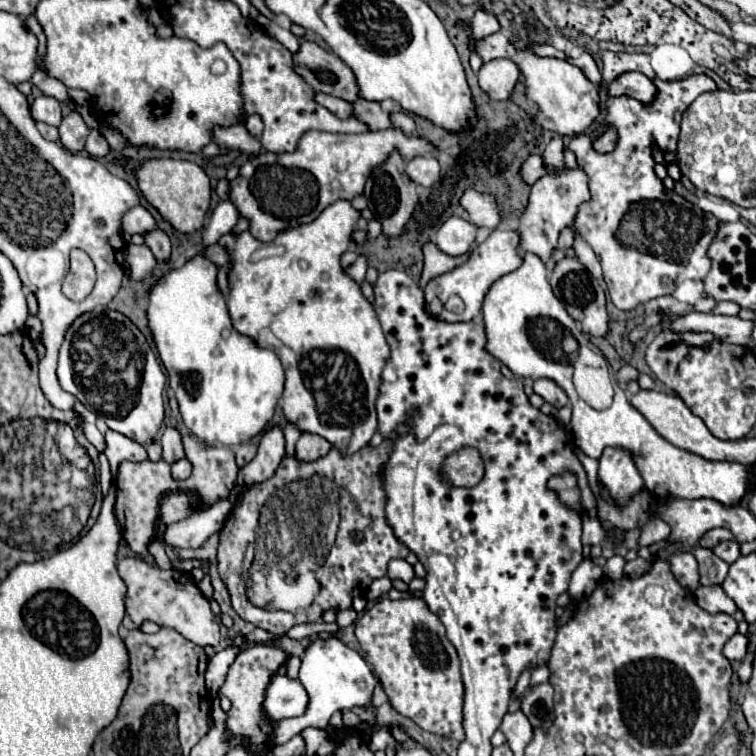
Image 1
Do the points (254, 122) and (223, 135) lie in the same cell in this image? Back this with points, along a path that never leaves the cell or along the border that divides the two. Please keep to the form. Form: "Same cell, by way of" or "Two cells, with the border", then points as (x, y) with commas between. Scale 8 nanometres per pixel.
Two cells, with the border (244, 123), (245, 128), (249, 131), (249, 134), (251, 134), (251, 136), (254, 136), (255, 138), (260, 139)

